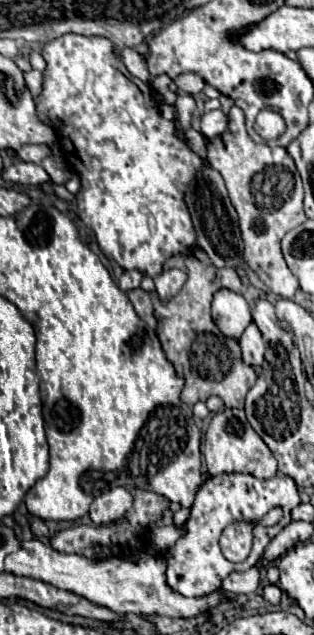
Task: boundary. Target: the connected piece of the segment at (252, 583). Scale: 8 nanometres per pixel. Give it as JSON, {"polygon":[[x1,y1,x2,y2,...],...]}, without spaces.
{"polygon":[[251,566,251,570,247,572,229,574,223,580,223,590,233,592,233,594,251,594,251,592,257,592,259,582,261,582,261,568]]}

